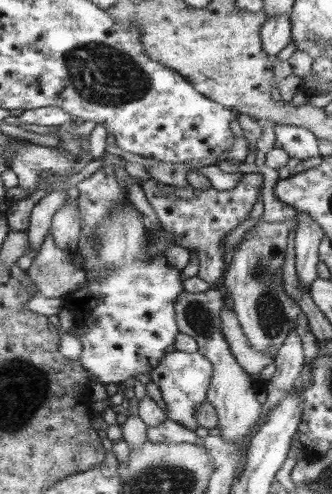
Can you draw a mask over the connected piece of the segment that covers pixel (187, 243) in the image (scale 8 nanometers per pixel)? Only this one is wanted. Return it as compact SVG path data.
M242 173L242 180L231 190L217 191L215 188L194 189L190 184L185 187L174 187L159 181L141 181L144 194L154 208L161 227L167 229L180 245L197 253L199 271L197 276L211 286L222 282L224 273L224 250L220 243L232 229L246 217L249 217L260 194L263 175L260 173Z

